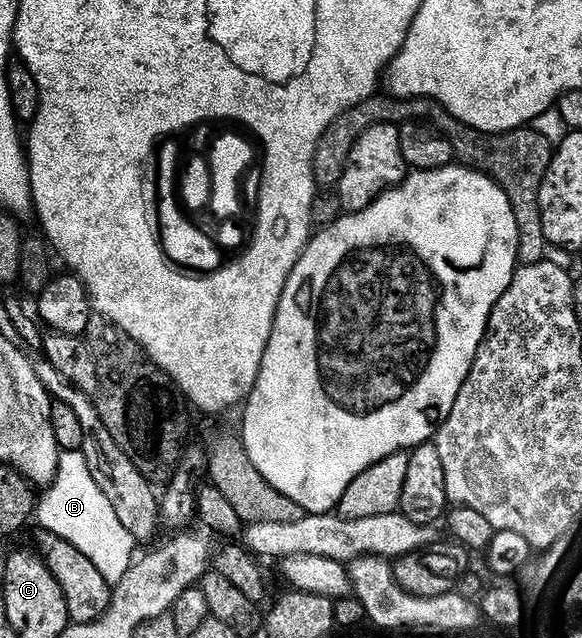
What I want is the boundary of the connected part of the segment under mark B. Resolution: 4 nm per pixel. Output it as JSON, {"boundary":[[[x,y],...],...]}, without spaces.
{"boundary":[[[81,450],[60,453],[55,478],[44,494],[44,497],[40,497],[35,511],[36,521],[39,520],[43,526],[41,528],[46,533],[73,544],[95,564],[101,576],[105,576],[105,580],[112,586],[119,583],[135,560],[133,554],[137,540],[121,525],[105,494],[97,488]]]}

